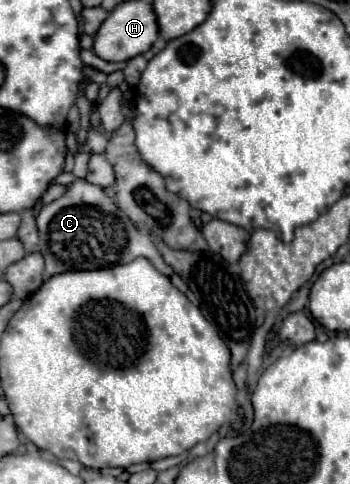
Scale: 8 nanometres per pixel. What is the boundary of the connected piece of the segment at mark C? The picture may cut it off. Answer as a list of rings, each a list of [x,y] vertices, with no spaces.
[[[76,179],[66,187],[66,193],[44,205],[36,217],[40,231],[40,253],[46,261],[44,279],[72,269],[100,269],[116,263],[128,263],[136,257],[146,257],[160,273],[174,275],[174,269],[162,259],[150,235],[132,227],[132,221],[116,207],[102,187]]]

